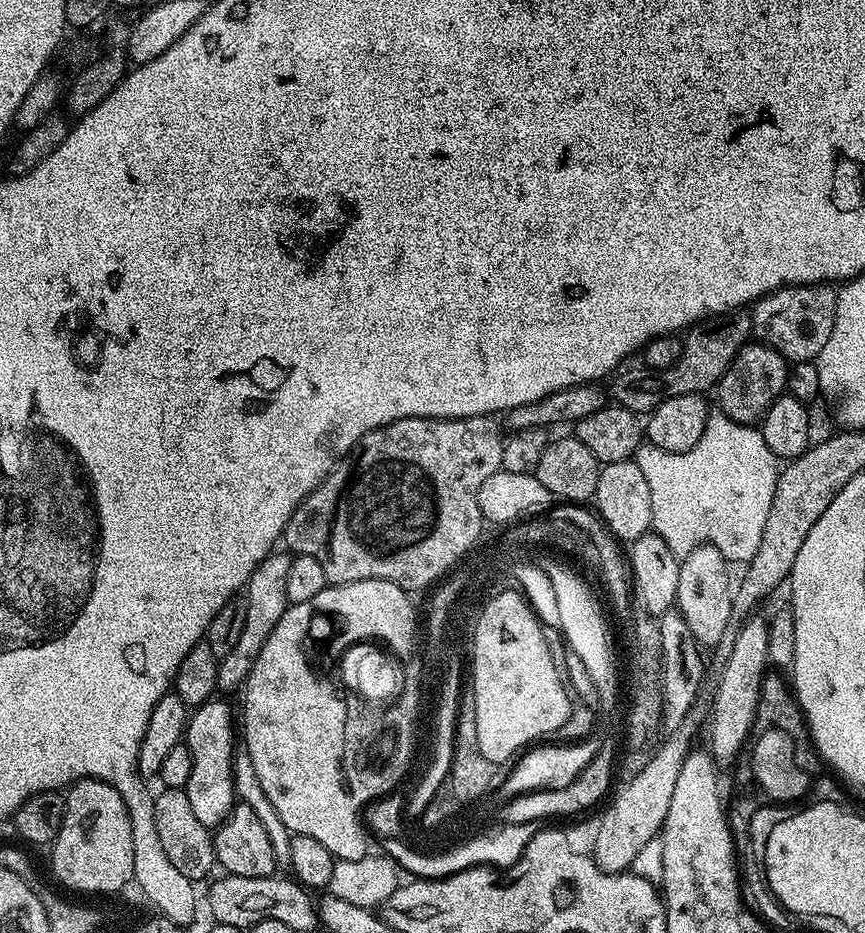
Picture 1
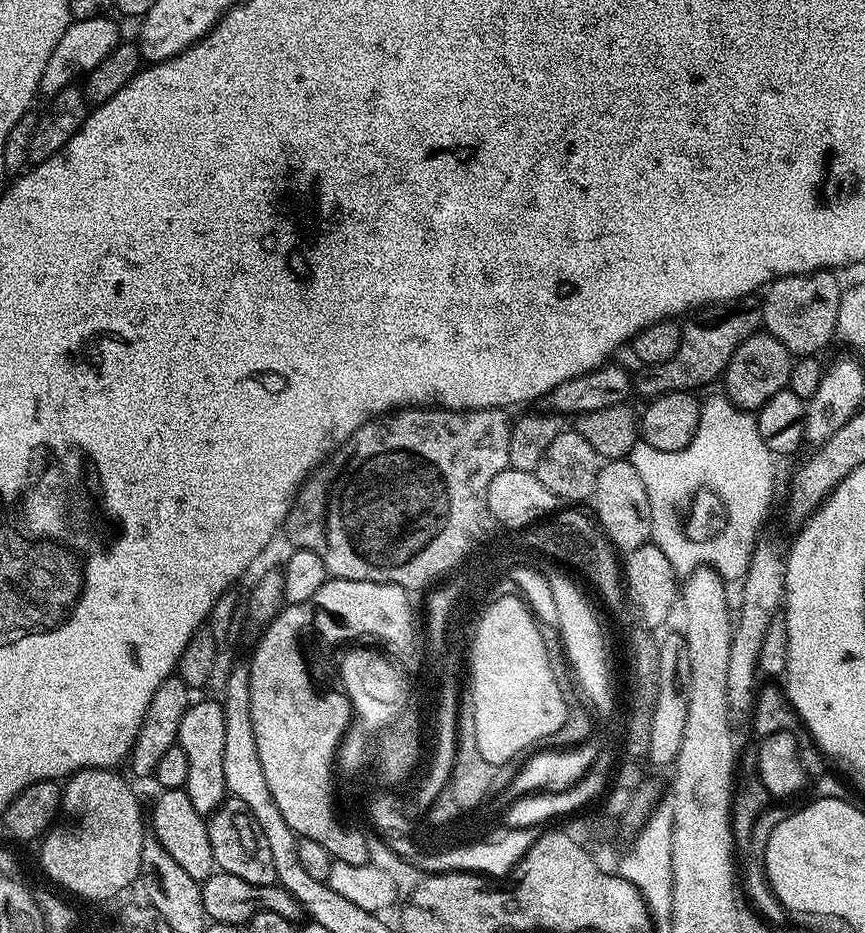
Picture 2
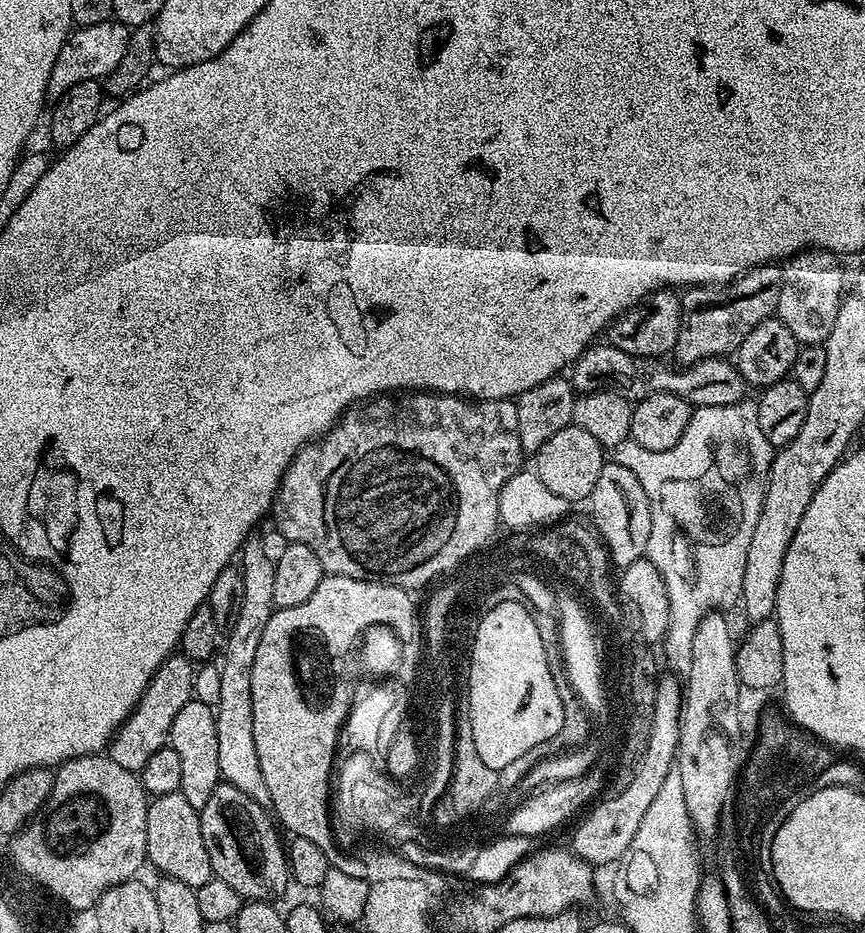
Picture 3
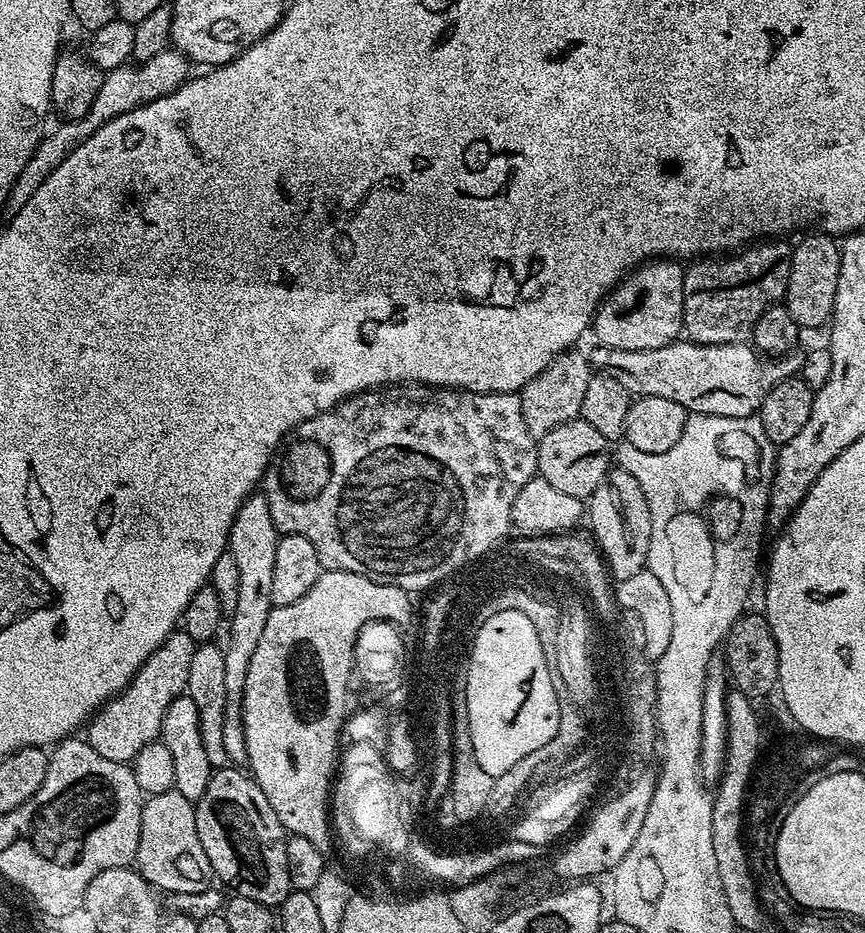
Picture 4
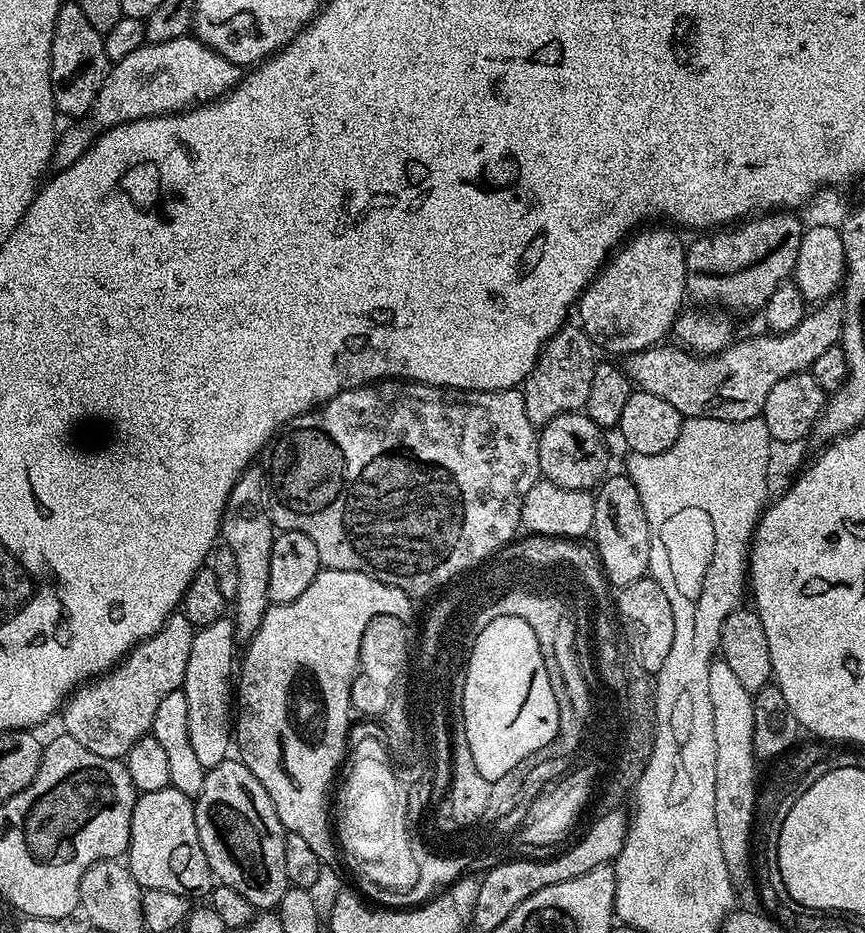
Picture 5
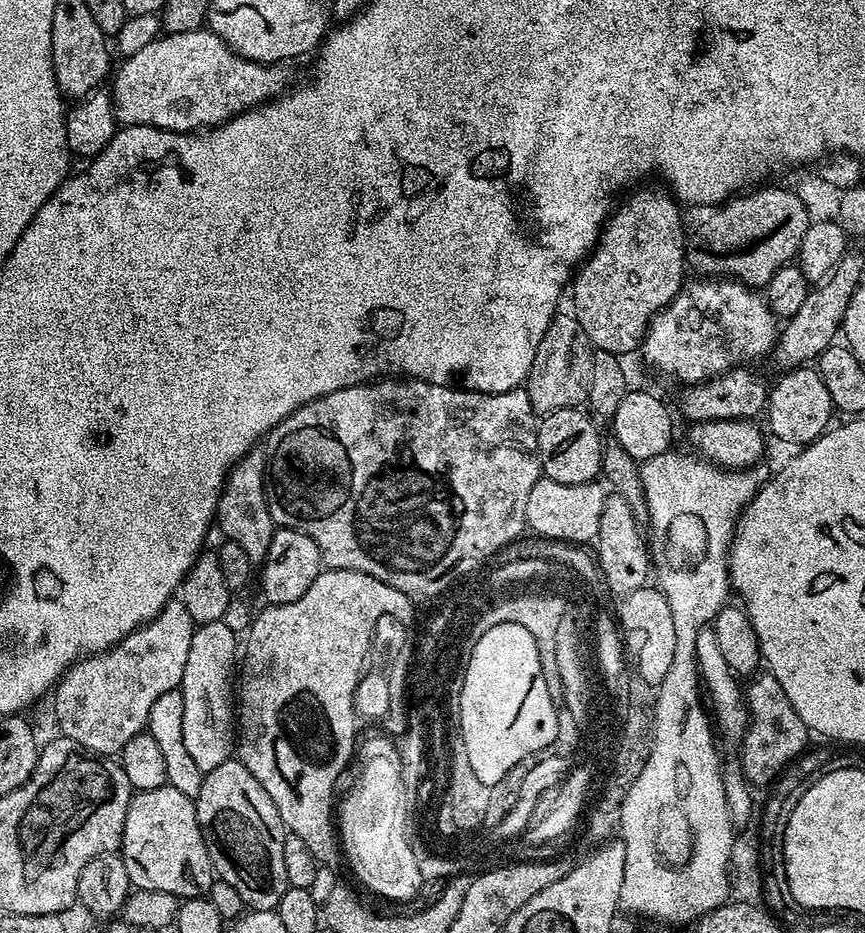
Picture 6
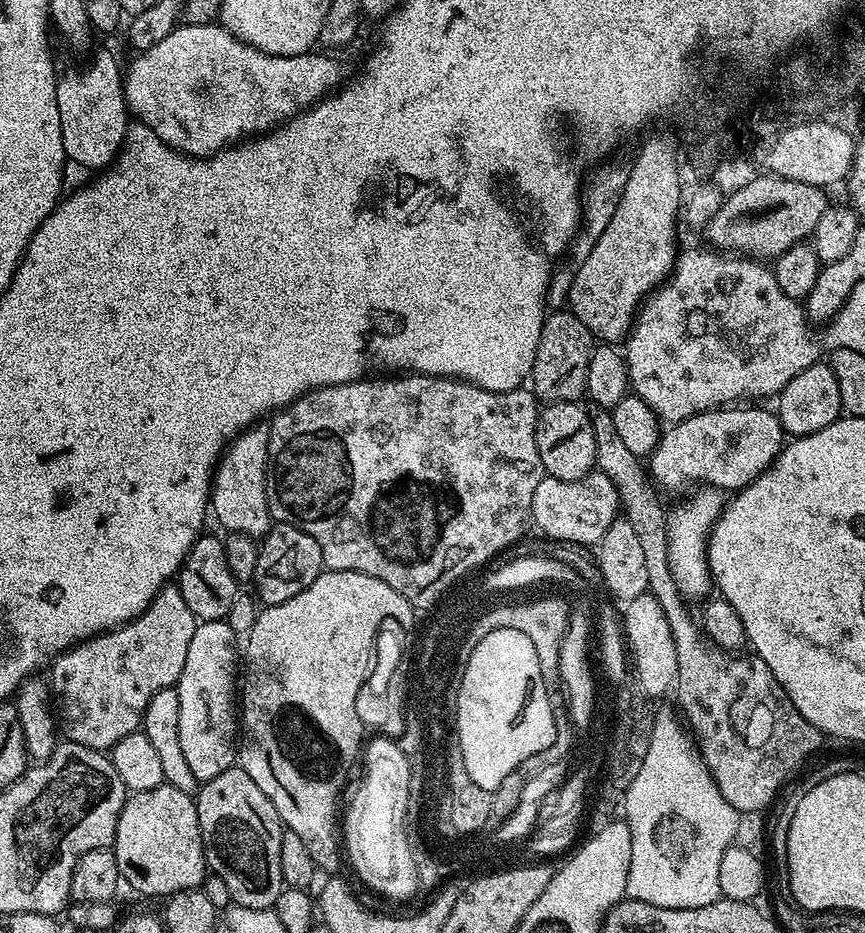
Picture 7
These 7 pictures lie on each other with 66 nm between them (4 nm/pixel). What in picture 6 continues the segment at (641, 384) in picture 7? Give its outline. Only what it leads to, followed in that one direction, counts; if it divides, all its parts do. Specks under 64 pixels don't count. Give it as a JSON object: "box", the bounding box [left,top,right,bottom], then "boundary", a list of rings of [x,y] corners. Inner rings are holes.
{"box":[642,278,778,386],"boundary":[[[692,278],[684,284],[680,293],[666,305],[655,317],[652,318],[652,323],[648,327],[648,332],[644,336],[642,353],[644,352],[644,360],[652,368],[657,368],[660,372],[665,372],[668,376],[673,376],[676,380],[681,380],[681,385],[687,386],[690,384],[698,384],[711,378],[711,376],[721,376],[723,372],[728,372],[732,368],[751,365],[751,360],[760,360],[764,355],[771,353],[776,347],[778,339],[778,317],[772,311],[767,299],[757,289],[741,284],[740,281],[731,278]]]}

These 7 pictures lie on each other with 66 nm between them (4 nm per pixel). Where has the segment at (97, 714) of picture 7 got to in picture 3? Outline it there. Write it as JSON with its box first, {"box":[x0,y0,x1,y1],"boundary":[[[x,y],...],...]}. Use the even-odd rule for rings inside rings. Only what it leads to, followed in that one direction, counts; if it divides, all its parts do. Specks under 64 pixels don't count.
{"box":[106,654,196,773],"boundary":[[[183,654],[167,656],[158,666],[158,670],[150,678],[142,698],[136,704],[136,709],[124,719],[123,726],[112,737],[112,743],[106,749],[106,755],[118,766],[134,773],[140,773],[146,766],[146,761],[162,750],[169,743],[174,726],[174,717],[186,702],[194,698],[192,683],[196,677],[196,668],[193,661]]]}

